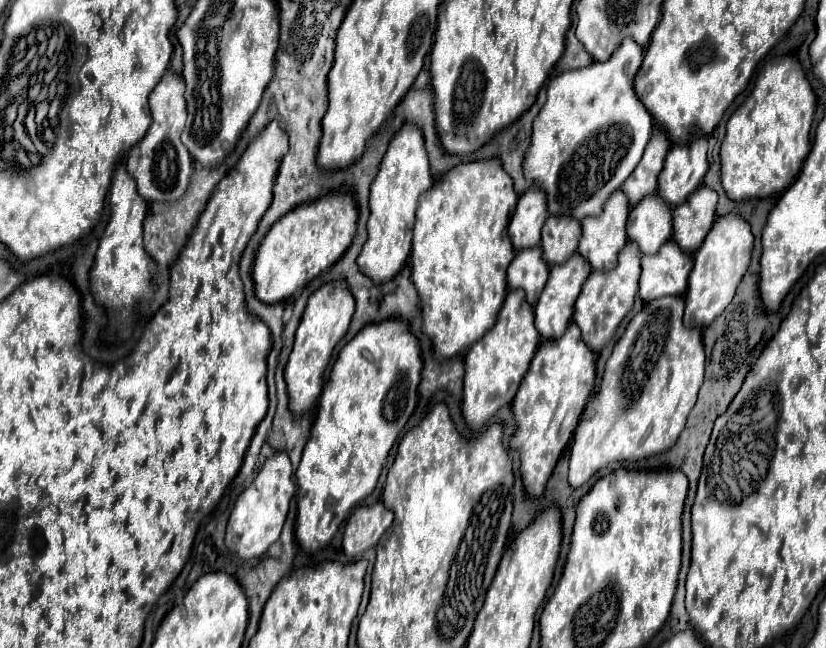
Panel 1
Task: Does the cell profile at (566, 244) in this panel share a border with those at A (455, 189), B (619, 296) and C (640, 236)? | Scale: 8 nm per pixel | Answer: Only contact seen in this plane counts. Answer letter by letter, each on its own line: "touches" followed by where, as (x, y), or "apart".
A: apart
B: apart
C: apart

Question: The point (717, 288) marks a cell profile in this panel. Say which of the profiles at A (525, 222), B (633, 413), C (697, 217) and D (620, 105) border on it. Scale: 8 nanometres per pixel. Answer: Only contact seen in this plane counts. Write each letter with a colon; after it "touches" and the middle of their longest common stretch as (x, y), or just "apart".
A: apart
B: touches (683, 315)
C: touches (707, 235)
D: apart

